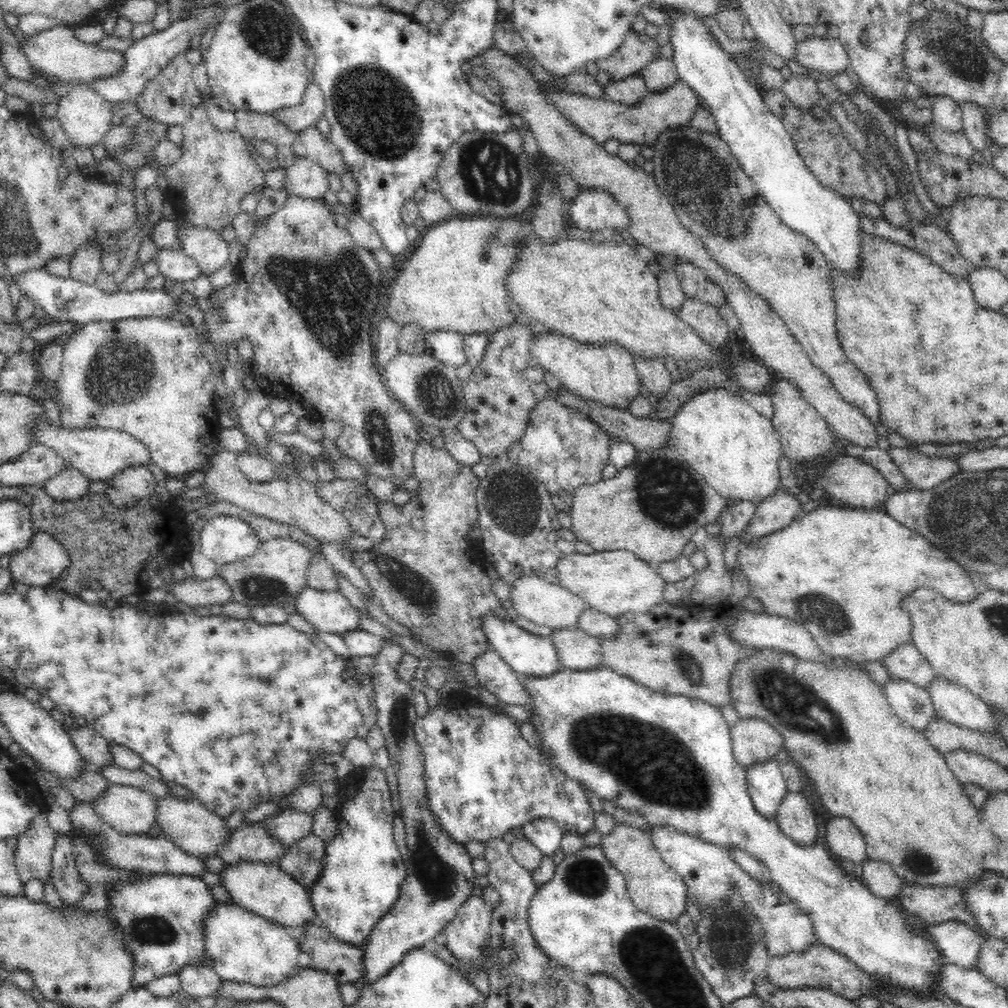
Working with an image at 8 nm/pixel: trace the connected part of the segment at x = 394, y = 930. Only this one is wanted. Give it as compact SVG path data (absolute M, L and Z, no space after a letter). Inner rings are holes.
M383 639L382 648L375 656L372 670L375 690L377 726L384 736L385 749L389 751L391 764L397 764L396 780L400 800L401 818L405 826L408 858L405 860L407 875L401 884L400 894L392 908L370 931L362 949L364 954L364 979L370 985L388 974L406 954L423 947L428 940L440 933L464 905L476 884L472 872L472 858L464 850L464 844L454 841L442 825L438 825L426 800L423 784L423 754L415 739L414 725L417 720L414 689L398 677L404 649L396 642Z

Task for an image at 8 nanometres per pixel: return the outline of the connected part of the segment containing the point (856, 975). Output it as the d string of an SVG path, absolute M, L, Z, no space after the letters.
M822 944L812 945L804 951L790 951L786 954L772 956L769 958L765 974L766 980L775 987L783 989L825 987L826 990L832 990L834 994L848 998L852 1002L858 1002L862 994L880 993L876 982L862 972L862 969L854 966L854 963L844 954Z

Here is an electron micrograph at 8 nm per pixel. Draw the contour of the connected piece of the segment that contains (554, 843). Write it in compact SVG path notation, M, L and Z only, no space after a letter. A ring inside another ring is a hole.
M537 818L522 827L522 836L542 851L543 855L553 856L560 848L565 832L551 818Z

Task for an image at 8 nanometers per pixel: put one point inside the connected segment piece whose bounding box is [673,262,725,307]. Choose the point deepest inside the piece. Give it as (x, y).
(694, 283)

